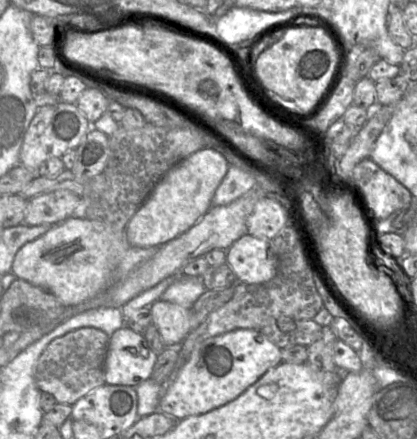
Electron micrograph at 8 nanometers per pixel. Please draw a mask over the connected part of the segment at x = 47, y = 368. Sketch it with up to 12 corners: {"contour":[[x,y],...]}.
{"contour":[[85,327],[53,340],[41,392],[73,406],[105,385],[110,336]]}

